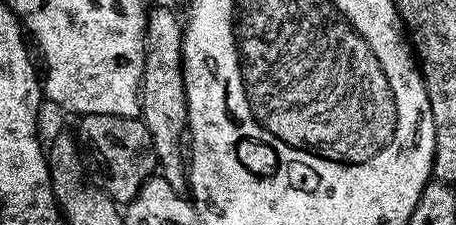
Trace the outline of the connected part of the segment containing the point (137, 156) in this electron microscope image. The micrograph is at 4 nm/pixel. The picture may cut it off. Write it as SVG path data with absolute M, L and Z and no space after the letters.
M87 115L78 122L75 136L92 180L118 205L128 205L137 198L143 183L154 176L158 168L151 135L144 121L119 115Z

